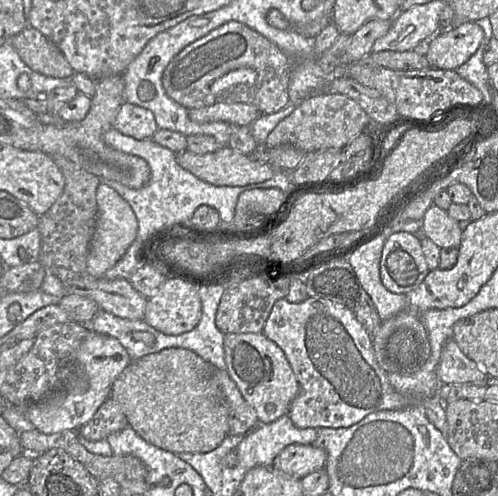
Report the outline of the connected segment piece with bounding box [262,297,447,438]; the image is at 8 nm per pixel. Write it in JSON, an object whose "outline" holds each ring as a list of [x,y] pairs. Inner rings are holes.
{"outline":[[[308,297],[300,303],[290,303],[285,298],[279,299],[274,303],[262,333],[284,352],[298,382],[298,393],[289,410],[289,417],[296,427],[350,427],[371,413],[400,410],[420,402],[428,420],[446,438],[447,422],[443,401],[437,396],[418,400],[411,395],[397,392],[375,358],[372,336],[356,319],[355,313],[344,304],[321,297]]]}

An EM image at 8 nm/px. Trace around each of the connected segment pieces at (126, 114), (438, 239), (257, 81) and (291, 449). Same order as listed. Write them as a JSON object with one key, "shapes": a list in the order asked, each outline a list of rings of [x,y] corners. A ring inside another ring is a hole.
{"shapes":[[[[126,101],[118,110],[114,127],[137,140],[152,138],[159,130],[152,111]]],[[[432,205],[422,219],[422,232],[440,248],[459,247],[462,223],[452,219],[447,211]]],[[[230,21],[212,30],[204,37],[189,44],[180,53],[178,53],[165,68],[162,76],[162,84],[167,95],[172,100],[184,106],[187,109],[203,108],[217,103],[245,103],[255,106],[260,111],[260,113],[273,114],[286,108],[290,104],[290,99],[289,99],[290,76],[297,62],[300,59],[301,58],[288,55],[273,42],[271,42],[270,40],[268,40],[267,38],[265,38],[255,30],[249,28],[248,26],[237,21]]],[[[292,444],[273,460],[272,468],[290,477],[301,479],[323,469],[327,454],[314,445]]]]}

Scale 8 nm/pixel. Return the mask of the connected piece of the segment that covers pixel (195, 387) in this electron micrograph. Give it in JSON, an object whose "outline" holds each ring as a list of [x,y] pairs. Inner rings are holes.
{"outline":[[[168,348],[132,361],[115,379],[109,399],[119,404],[130,426],[146,442],[178,453],[207,453],[229,435],[229,409],[219,385],[216,369],[193,351]]]}

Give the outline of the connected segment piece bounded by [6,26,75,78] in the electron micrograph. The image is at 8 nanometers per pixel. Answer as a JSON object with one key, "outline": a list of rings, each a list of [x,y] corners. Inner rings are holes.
{"outline":[[[31,26],[8,37],[6,42],[14,47],[22,61],[32,70],[54,78],[71,78],[75,73],[62,51],[39,30]]]}

